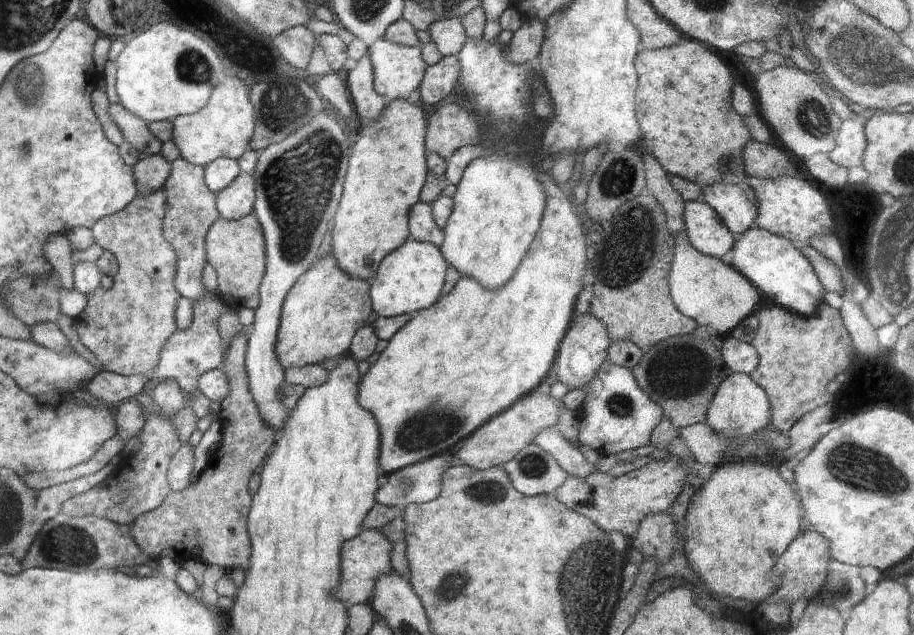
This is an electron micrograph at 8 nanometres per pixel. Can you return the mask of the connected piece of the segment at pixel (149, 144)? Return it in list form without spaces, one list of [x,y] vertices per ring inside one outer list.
[[[119,102],[110,103],[107,113],[118,125],[125,141],[129,142],[138,154],[160,154],[162,142],[150,132],[149,123],[125,109]]]

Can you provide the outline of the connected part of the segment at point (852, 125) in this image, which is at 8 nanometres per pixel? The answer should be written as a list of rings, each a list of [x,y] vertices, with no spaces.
[[[851,118],[842,120],[837,139],[835,140],[835,147],[828,153],[829,159],[833,163],[842,165],[848,169],[848,174],[852,168],[860,168],[860,166],[863,166],[862,157],[864,156],[867,145],[864,129],[865,125],[861,119]]]

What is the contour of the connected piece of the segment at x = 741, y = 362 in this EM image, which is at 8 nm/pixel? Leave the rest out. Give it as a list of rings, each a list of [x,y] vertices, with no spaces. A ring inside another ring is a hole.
[[[728,334],[721,340],[721,353],[724,362],[733,373],[749,375],[758,366],[759,356],[752,343],[741,342]]]

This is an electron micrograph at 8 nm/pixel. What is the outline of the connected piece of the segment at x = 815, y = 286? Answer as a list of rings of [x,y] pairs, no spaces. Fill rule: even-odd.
[[[752,225],[748,231],[736,237],[731,249],[731,266],[741,272],[772,304],[810,316],[816,312],[818,304],[829,300],[812,264],[801,253],[800,245],[786,237]]]

